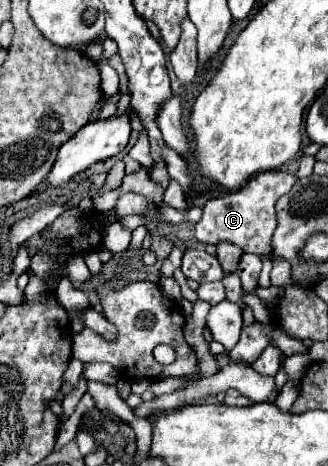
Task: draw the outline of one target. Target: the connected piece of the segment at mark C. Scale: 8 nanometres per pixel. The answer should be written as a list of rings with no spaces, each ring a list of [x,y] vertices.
[[[265,171],[249,181],[239,191],[227,192],[210,199],[203,207],[203,217],[195,225],[195,237],[201,243],[219,243],[231,241],[237,247],[243,247],[247,253],[269,255],[271,253],[271,235],[277,227],[275,219],[275,201],[285,195],[295,183],[295,177],[285,171]]]

